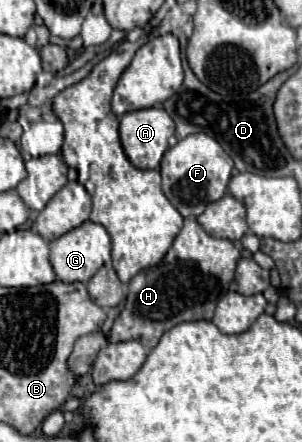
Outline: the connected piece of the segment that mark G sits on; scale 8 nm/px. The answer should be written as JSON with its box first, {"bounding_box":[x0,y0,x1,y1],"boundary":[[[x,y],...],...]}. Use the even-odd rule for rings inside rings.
{"bounding_box":[50,221,110,283],"boundary":[[[92,221],[82,223],[80,227],[68,231],[66,235],[50,243],[50,263],[54,267],[56,277],[64,283],[88,281],[108,259],[110,259],[110,235],[102,225]]]}

